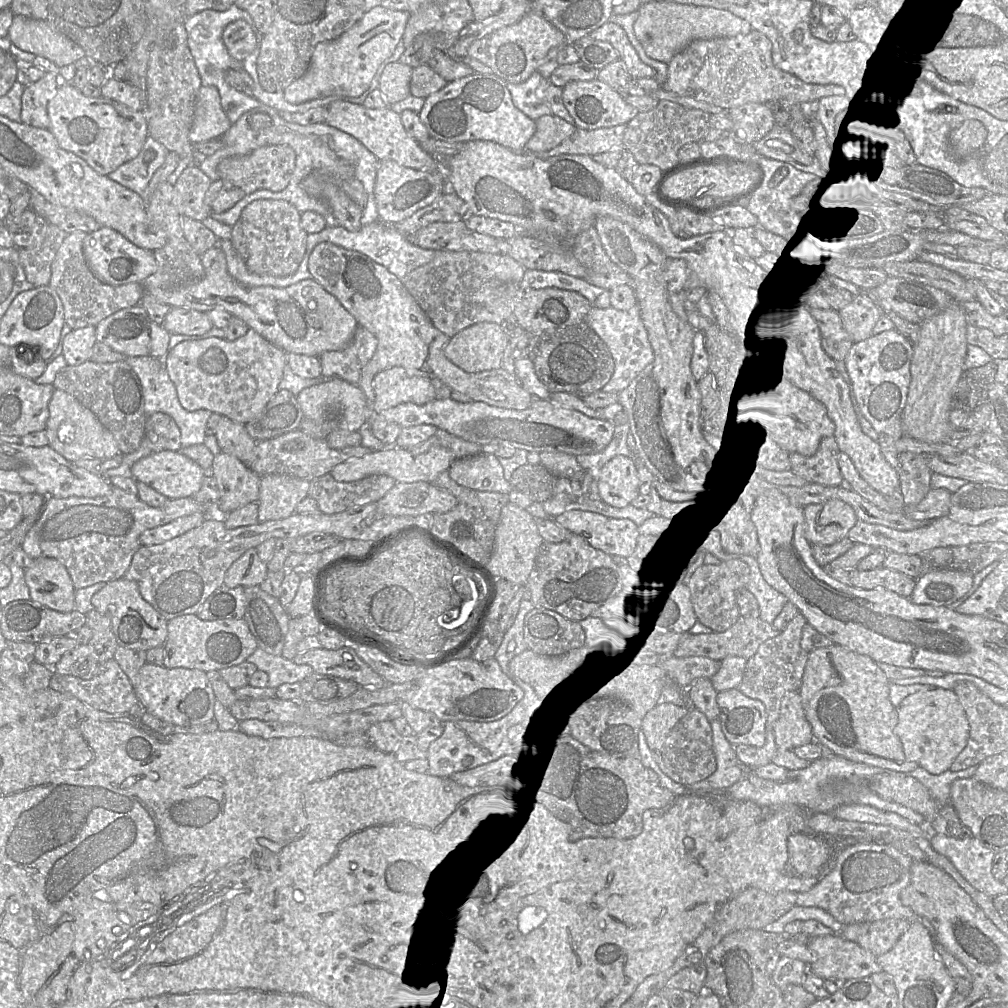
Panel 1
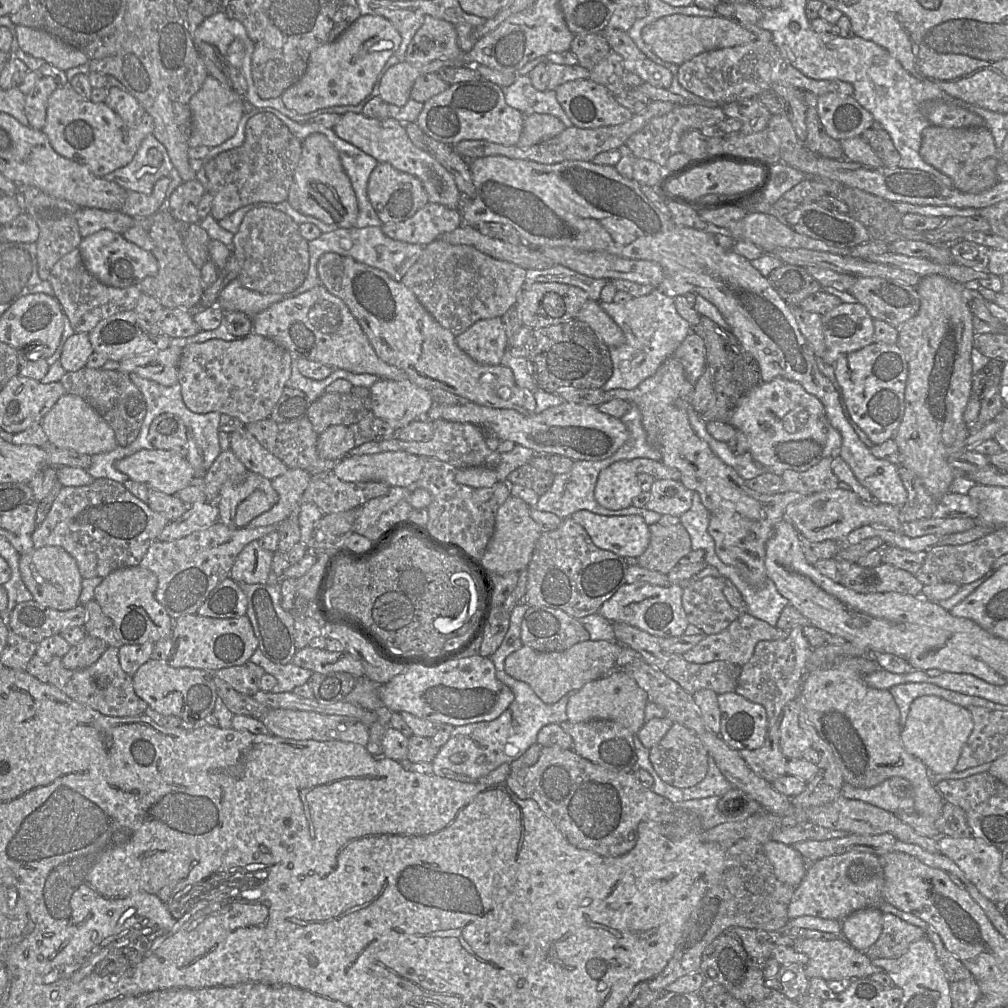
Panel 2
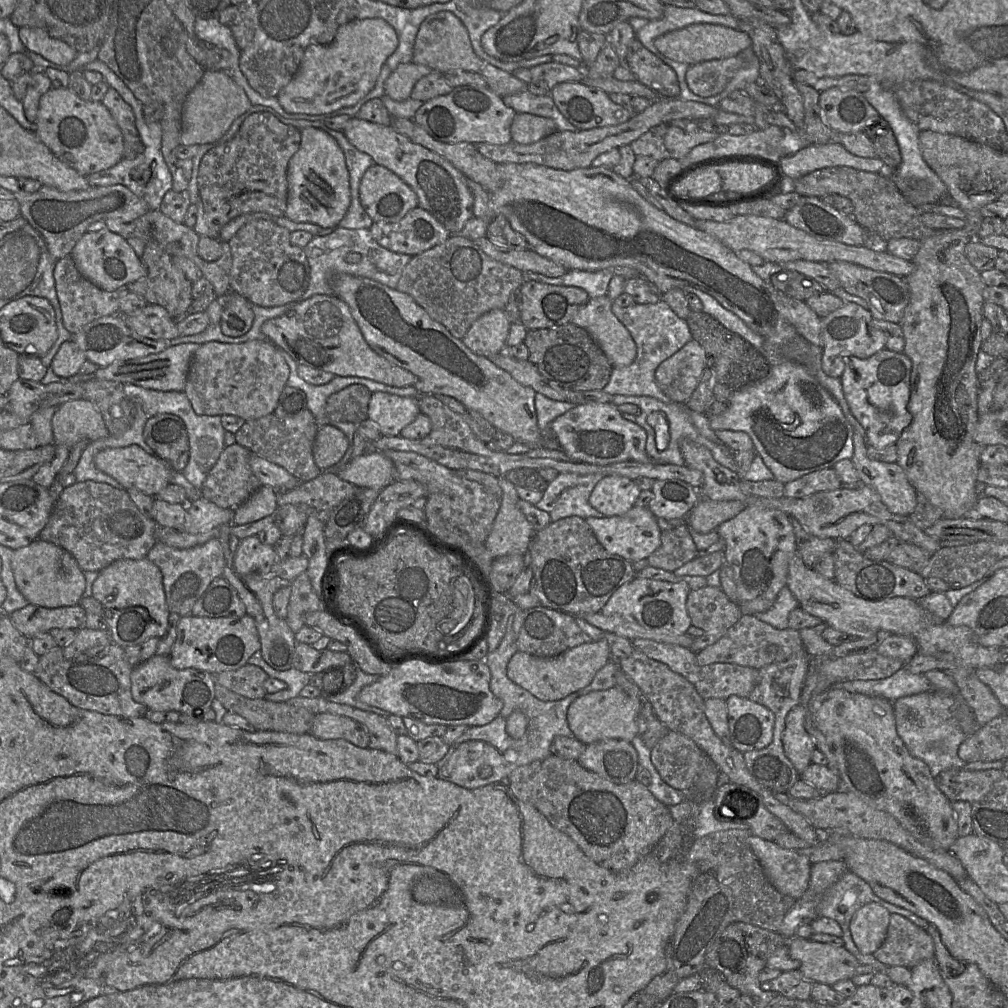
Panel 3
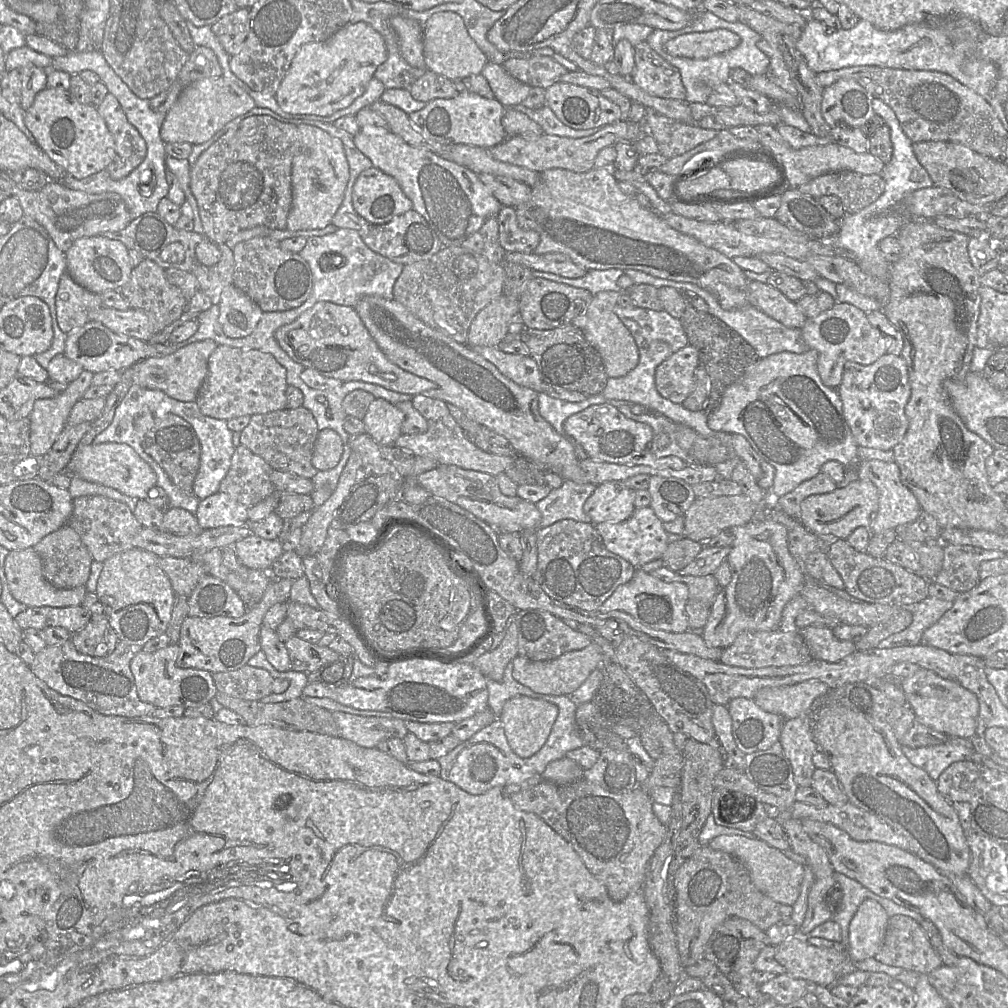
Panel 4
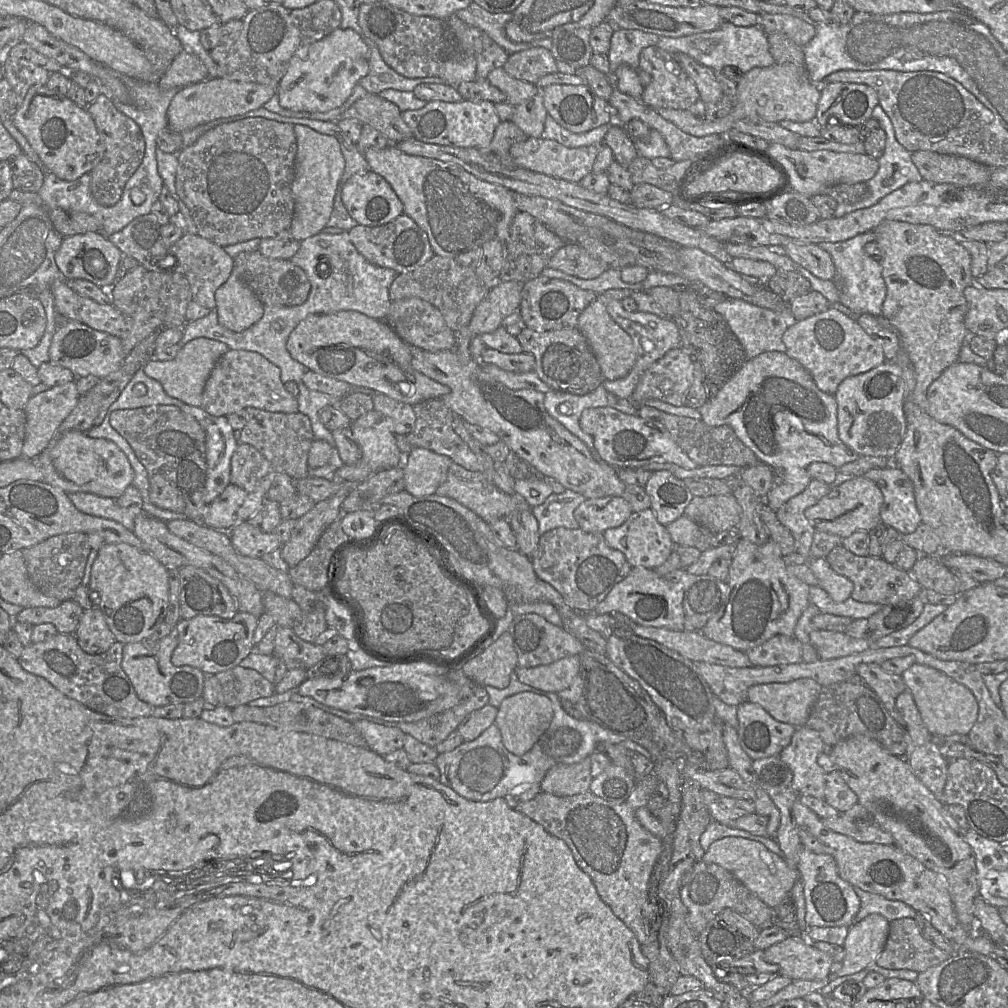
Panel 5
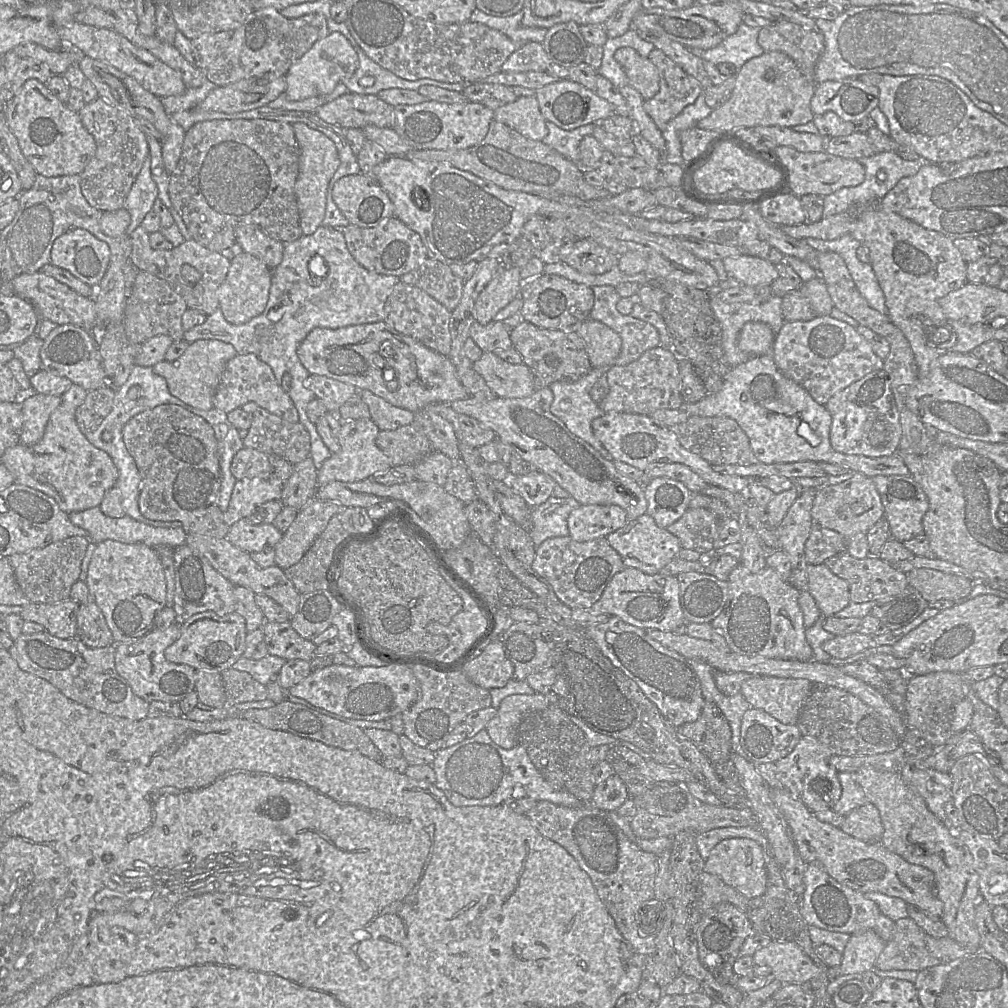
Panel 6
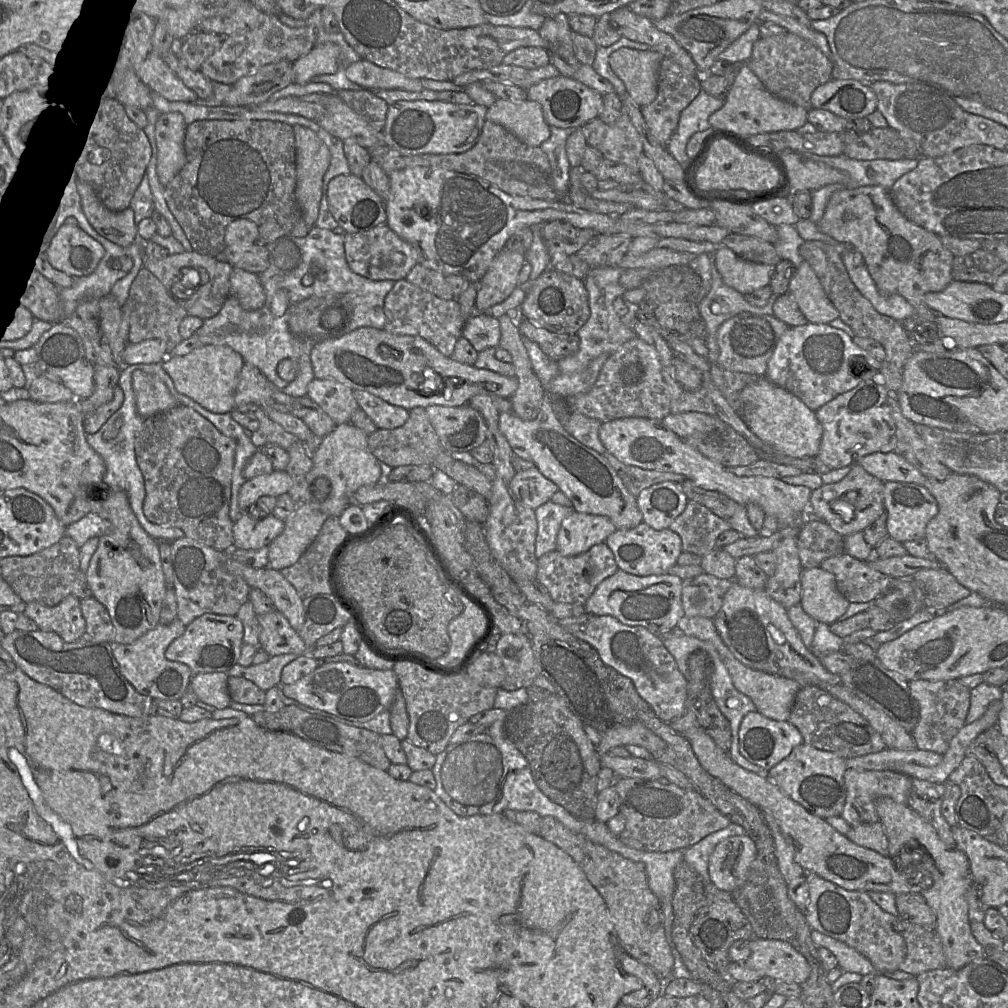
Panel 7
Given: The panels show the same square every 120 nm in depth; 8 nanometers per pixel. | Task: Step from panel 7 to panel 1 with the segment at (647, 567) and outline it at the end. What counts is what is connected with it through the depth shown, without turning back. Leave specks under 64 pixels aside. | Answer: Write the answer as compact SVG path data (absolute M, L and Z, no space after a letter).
M565 511L554 520L571 533L583 536L594 548L611 556L629 557L642 534L640 526L630 519L611 518L591 511Z

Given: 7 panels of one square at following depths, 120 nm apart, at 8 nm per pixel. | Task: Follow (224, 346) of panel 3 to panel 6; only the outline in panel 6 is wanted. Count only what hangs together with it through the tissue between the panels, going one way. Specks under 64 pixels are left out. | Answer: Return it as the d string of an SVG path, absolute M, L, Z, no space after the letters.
M237 354L230 359L221 375L220 383L213 397L213 407L220 411L231 412L248 402L254 402L268 412L291 423L299 422L298 411L287 392L277 383L271 367L255 354Z

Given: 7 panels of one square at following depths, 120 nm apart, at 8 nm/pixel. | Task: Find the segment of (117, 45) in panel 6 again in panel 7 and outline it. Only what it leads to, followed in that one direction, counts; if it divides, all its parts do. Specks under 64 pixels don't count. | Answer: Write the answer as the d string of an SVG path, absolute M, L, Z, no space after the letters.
M155 53L149 54L135 76L153 93L169 102L195 103L199 99L196 93L187 88Z

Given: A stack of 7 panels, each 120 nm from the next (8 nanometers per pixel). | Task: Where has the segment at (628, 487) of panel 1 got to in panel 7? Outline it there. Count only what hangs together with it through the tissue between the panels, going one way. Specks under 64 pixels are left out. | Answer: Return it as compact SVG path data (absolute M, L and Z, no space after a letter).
M574 511L562 520L556 550L563 556L579 555L605 542L616 530L616 526L606 516Z

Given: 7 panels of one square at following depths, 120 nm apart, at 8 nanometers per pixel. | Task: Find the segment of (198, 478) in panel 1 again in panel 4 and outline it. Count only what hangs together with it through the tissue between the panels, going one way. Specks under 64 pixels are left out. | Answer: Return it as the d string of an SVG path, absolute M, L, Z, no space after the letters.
M107 442L79 446L73 453L66 471L88 482L113 488L133 499L145 499L148 491L157 485L153 469L125 443Z

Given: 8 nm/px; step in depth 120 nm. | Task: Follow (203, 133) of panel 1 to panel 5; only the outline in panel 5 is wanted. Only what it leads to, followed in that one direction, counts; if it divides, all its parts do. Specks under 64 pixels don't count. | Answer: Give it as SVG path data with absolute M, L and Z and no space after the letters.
M207 78L206 80L188 85L179 90L168 108L168 129L182 133L211 121L246 114L257 110L277 93L275 86L254 82L237 82L223 78Z

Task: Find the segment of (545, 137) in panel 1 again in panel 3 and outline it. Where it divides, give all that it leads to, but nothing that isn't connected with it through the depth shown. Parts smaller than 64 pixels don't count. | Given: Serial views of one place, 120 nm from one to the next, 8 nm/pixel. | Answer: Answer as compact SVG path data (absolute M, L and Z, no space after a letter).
M516 113L510 127L512 141L528 145L557 131L555 122L529 113Z

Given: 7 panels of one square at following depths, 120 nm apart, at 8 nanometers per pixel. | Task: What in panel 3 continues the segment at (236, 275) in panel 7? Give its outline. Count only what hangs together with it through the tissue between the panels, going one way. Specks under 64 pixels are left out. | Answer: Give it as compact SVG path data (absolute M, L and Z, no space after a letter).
M236 292L227 293L227 304L223 307L220 319L221 331L229 337L239 337L246 334L252 327L254 311L252 304Z

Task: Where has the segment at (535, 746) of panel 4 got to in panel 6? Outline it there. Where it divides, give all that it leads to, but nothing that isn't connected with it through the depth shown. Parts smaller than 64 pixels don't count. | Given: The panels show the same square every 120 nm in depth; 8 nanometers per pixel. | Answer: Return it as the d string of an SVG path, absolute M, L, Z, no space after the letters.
M514 694L505 697L497 714L488 722L486 730L495 744L511 749L518 744L517 732L522 720L530 713L538 712L549 706L543 694Z

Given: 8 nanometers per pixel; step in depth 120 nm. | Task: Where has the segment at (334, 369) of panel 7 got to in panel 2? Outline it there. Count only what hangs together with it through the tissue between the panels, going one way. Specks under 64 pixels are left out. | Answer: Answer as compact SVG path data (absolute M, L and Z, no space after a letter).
M321 284L295 297L275 302L251 318L252 332L268 338L297 358L319 362L333 369L342 369L354 374L371 374L389 380L408 379L406 373L394 365L382 361L375 353L366 334L348 307L338 297L329 293Z

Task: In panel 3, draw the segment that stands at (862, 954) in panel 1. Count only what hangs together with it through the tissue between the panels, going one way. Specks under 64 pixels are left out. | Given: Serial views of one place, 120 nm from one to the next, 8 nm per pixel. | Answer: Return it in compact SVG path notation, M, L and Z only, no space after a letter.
M797 936L786 940L790 958L800 962L799 970L808 981L832 986L856 975L859 962L844 946Z

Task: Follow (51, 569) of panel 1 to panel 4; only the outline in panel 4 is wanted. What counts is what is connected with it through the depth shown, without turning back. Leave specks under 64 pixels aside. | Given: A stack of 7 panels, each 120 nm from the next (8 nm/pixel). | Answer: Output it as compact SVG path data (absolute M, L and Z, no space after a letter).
M33 548L10 551L5 559L4 569L12 596L27 607L79 606L82 604L87 592L85 585L70 589L60 589L50 584L44 577L42 560Z

